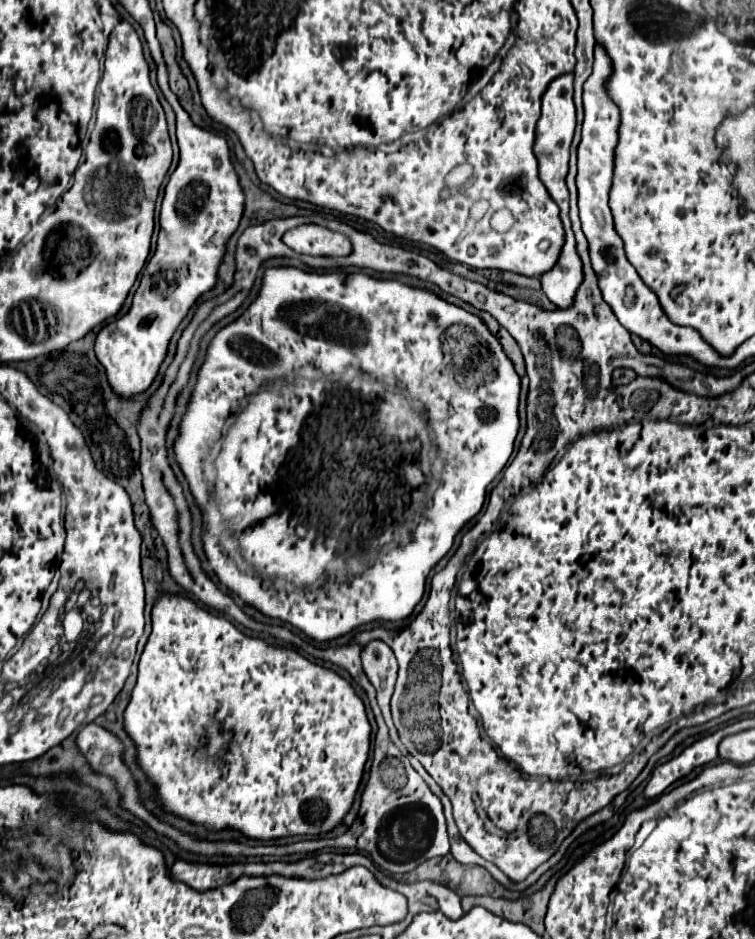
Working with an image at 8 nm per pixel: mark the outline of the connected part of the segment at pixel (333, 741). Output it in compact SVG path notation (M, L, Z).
M162 594L158 598L158 602L154 604L152 634L146 642L142 656L140 656L138 668L140 668L138 682L132 690L132 700L124 712L124 728L130 734L130 738L136 742L138 762L140 762L142 770L150 776L150 780L156 784L158 796L160 796L162 806L166 810L170 810L182 818L188 818L196 824L212 826L216 830L236 828L244 836L256 838L256 840L272 840L272 838L296 836L296 834L320 836L342 822L344 814L350 810L350 804L352 804L354 794L358 790L358 784L362 780L362 770L364 770L364 764L368 758L370 730L372 730L368 724L362 700L356 696L356 692L352 690L352 686L344 678L340 678L332 670L326 670L318 664L308 662L304 656L300 656L294 650L274 648L274 646L268 646L266 642L262 642L258 638L248 638L232 622L228 622L224 616L206 612L196 602L192 602L188 598L168 596L168 594Z

